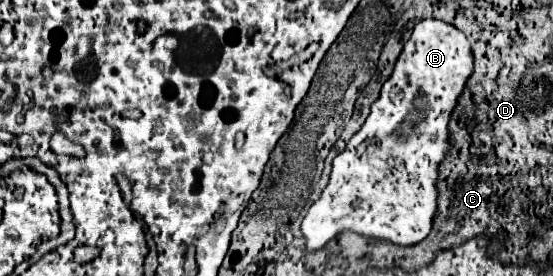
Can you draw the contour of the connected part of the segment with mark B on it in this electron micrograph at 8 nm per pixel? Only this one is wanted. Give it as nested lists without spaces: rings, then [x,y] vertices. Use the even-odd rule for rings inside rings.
[[[423,19],[415,25],[411,39],[405,43],[391,77],[385,81],[379,99],[371,105],[371,113],[363,127],[351,137],[345,151],[333,159],[331,181],[321,197],[311,205],[301,223],[307,239],[307,251],[321,249],[341,231],[355,231],[365,237],[393,241],[395,245],[417,245],[423,241],[433,223],[437,209],[437,167],[449,151],[449,115],[473,71],[473,55],[467,37],[453,25],[437,19]],[[369,143],[365,153],[359,155],[359,145]]]

